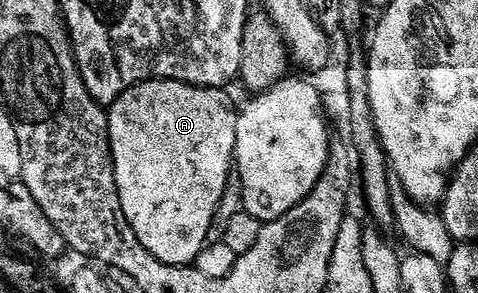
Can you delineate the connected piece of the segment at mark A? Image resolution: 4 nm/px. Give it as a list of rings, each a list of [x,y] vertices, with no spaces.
[[[146,80],[143,84],[129,88],[115,104],[109,105],[110,157],[114,160],[116,186],[118,187],[120,206],[124,210],[124,218],[128,218],[134,236],[140,238],[144,250],[148,250],[165,264],[193,265],[211,239],[210,227],[213,226],[214,215],[217,214],[218,207],[222,204],[222,195],[226,192],[226,183],[232,180],[232,165],[234,164],[238,112],[236,108],[230,105],[228,93],[229,91],[220,88],[197,88],[194,84],[181,84],[175,80]]]

